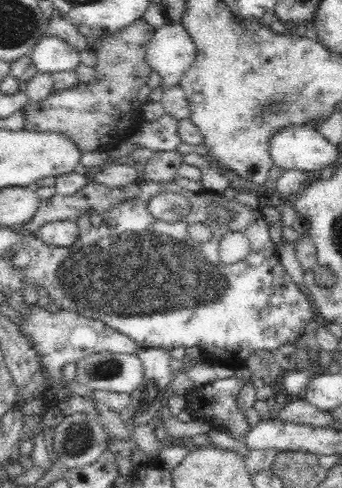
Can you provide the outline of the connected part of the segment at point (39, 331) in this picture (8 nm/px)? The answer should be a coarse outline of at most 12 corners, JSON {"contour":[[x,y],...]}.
{"contour":[[30,305],[19,328],[40,365],[135,354],[131,338],[72,309]]}

